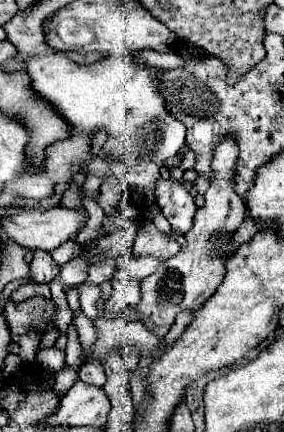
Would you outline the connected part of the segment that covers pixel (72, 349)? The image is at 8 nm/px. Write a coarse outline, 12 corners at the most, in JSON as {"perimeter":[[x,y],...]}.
{"perimeter":[[72,322],[68,327],[65,352],[66,366],[79,371],[82,348],[77,329]]}

